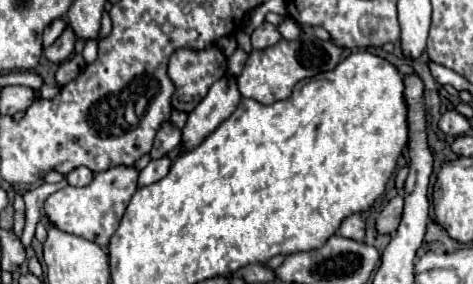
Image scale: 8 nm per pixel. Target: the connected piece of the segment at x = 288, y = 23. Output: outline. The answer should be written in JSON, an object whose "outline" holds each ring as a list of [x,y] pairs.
{"outline":[[[287,19],[280,26],[278,26],[278,30],[280,30],[280,34],[286,38],[286,40],[296,40],[300,34],[302,34],[300,27],[297,23]]]}

